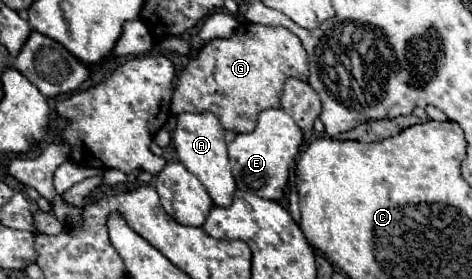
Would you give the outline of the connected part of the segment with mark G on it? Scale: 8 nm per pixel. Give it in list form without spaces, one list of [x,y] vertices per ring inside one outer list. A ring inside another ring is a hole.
[[[242,23],[228,39],[214,39],[200,47],[198,57],[190,59],[178,75],[172,95],[172,113],[214,113],[220,123],[234,133],[250,133],[258,113],[280,105],[286,77],[308,79],[308,57],[300,39],[284,27]]]

